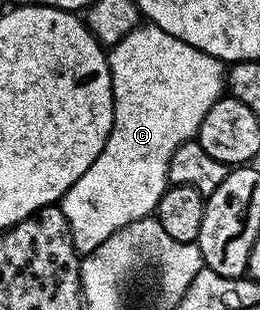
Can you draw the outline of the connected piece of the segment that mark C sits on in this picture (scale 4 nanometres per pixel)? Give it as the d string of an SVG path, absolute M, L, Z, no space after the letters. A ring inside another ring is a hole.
M150 23L139 24L129 35L110 46L106 58L113 87L113 127L101 155L97 155L89 171L69 187L61 202L75 250L80 255L101 247L101 243L105 243L109 235L121 231L121 227L154 214L161 195L169 188L167 172L173 151L198 134L201 119L209 115L209 107L225 93L224 62Z

